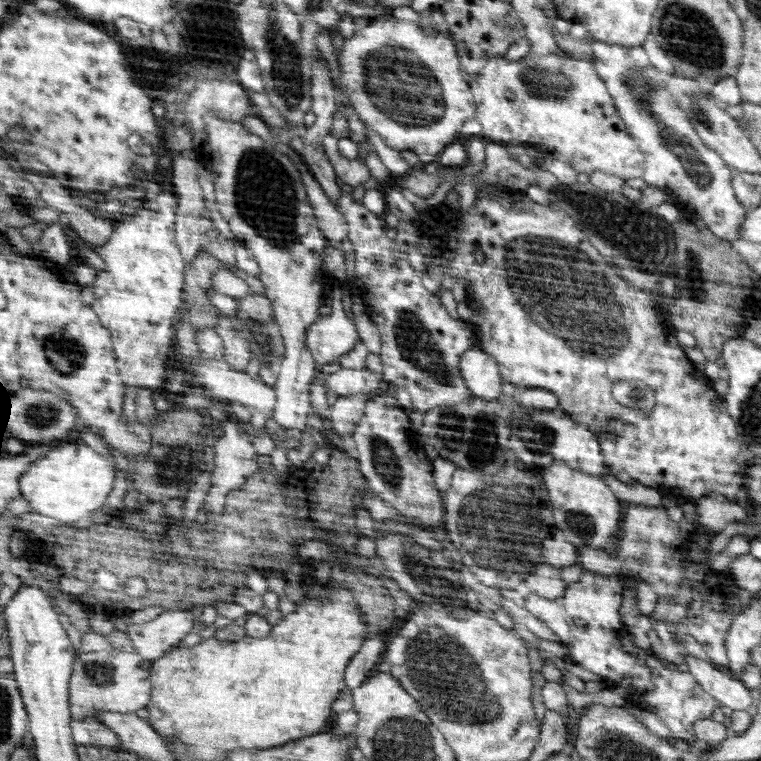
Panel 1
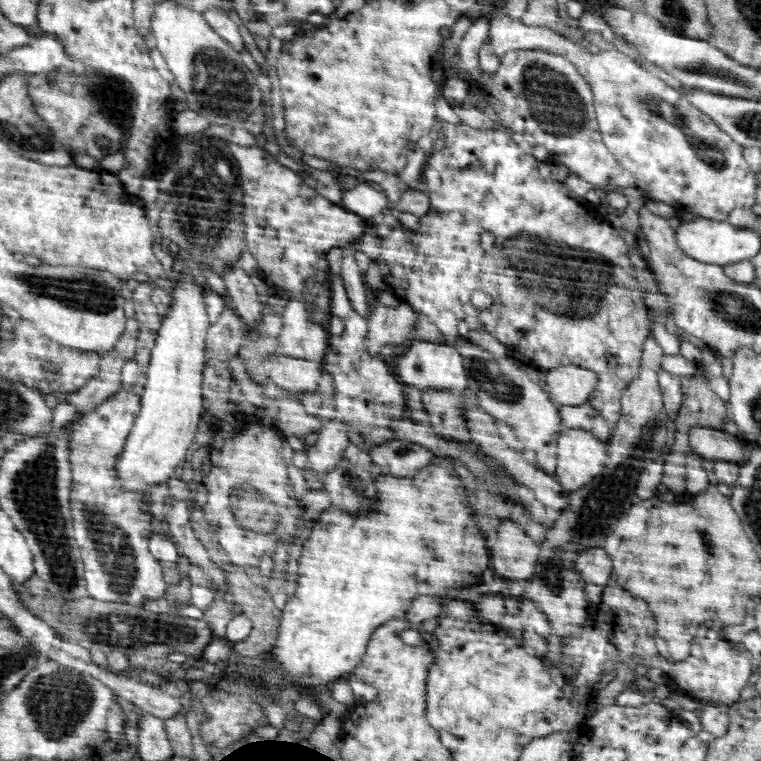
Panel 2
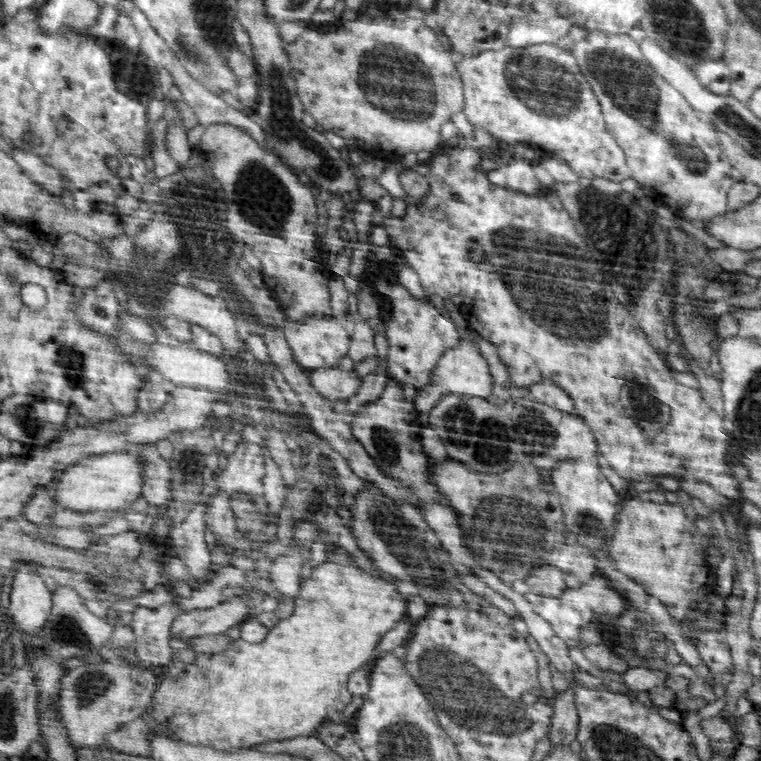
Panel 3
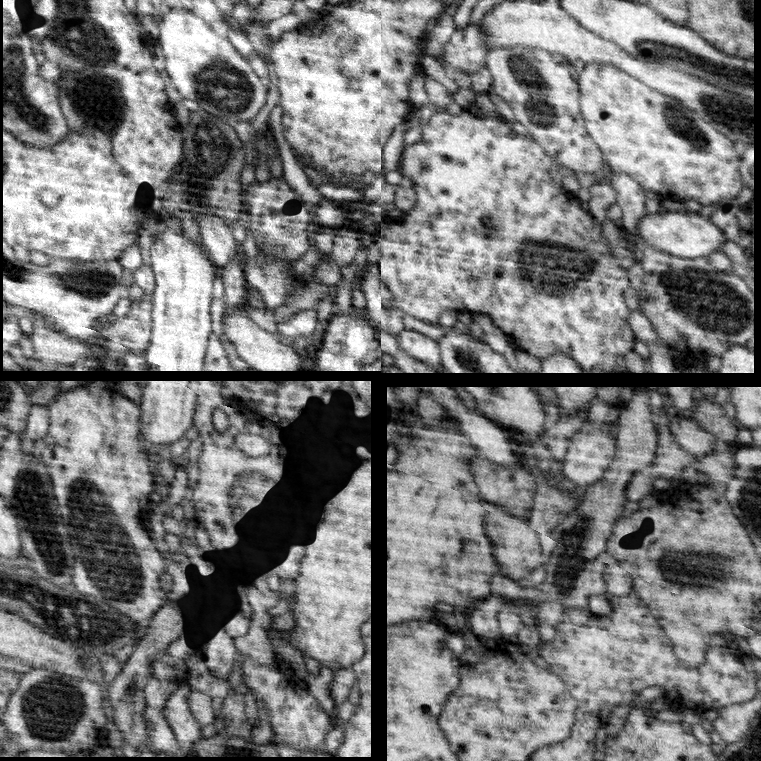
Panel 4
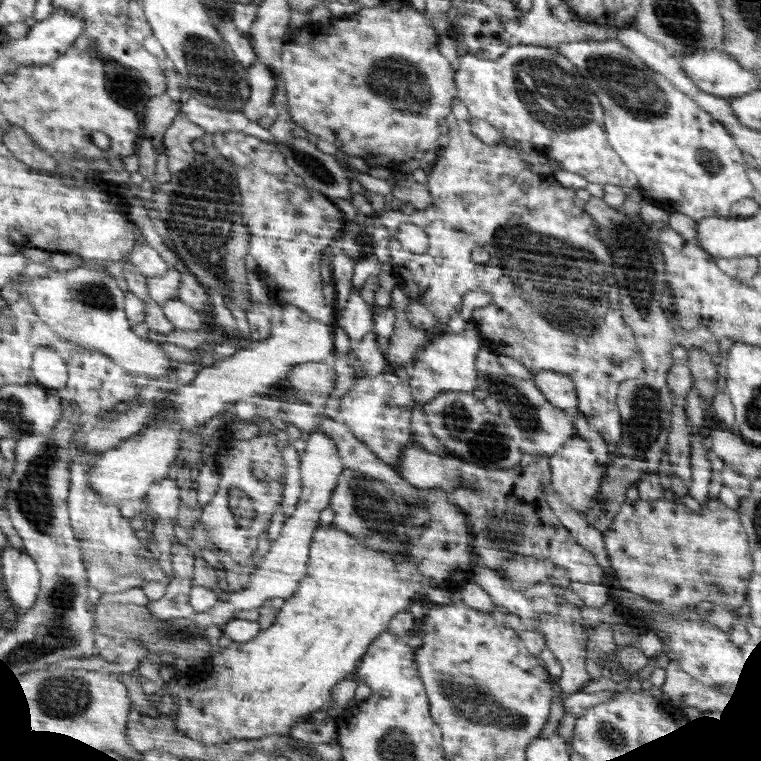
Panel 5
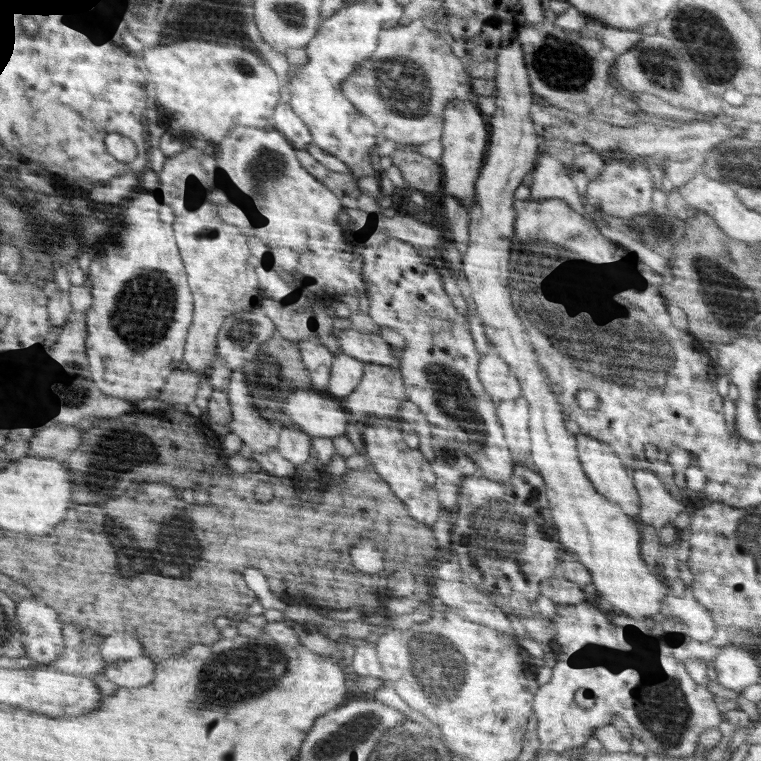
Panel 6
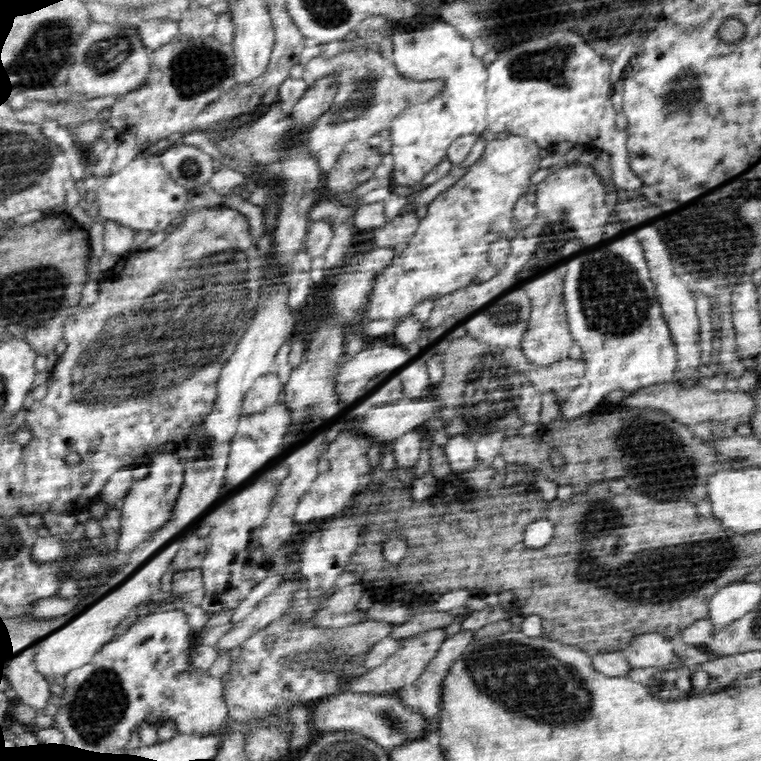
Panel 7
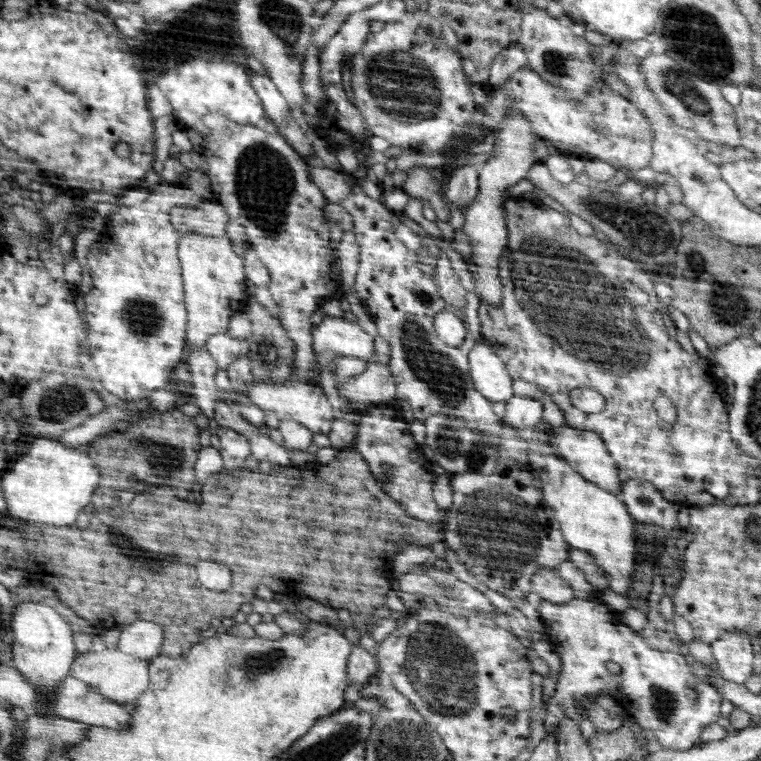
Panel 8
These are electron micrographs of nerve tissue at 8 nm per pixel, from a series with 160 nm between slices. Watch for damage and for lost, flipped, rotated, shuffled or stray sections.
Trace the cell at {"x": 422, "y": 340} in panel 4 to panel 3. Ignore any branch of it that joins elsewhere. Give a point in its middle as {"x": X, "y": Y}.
{"x": 464, "y": 370}

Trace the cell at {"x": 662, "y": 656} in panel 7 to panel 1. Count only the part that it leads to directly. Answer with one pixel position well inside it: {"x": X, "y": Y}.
{"x": 153, "y": 640}

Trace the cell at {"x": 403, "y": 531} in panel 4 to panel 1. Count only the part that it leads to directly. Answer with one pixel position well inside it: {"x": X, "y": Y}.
{"x": 255, "y": 694}

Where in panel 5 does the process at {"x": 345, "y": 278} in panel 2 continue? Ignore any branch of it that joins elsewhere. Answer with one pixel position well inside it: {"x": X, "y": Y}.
{"x": 358, "y": 319}

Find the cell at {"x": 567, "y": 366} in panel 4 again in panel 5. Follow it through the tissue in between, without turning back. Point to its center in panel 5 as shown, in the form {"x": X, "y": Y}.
{"x": 558, "y": 388}

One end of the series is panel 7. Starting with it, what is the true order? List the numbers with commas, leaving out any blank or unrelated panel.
7, 6, 8, 1, 3, 5, 2, 4

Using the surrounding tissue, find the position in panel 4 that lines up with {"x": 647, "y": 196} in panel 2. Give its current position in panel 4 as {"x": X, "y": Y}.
{"x": 634, "y": 185}

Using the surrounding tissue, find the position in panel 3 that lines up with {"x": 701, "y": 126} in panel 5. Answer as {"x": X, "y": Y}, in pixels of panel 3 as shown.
{"x": 695, "y": 123}

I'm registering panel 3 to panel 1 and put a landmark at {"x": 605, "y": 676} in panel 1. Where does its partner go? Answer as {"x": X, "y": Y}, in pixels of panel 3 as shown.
{"x": 611, "y": 679}

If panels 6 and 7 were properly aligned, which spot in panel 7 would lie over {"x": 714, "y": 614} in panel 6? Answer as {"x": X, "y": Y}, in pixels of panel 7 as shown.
{"x": 51, "y": 622}

